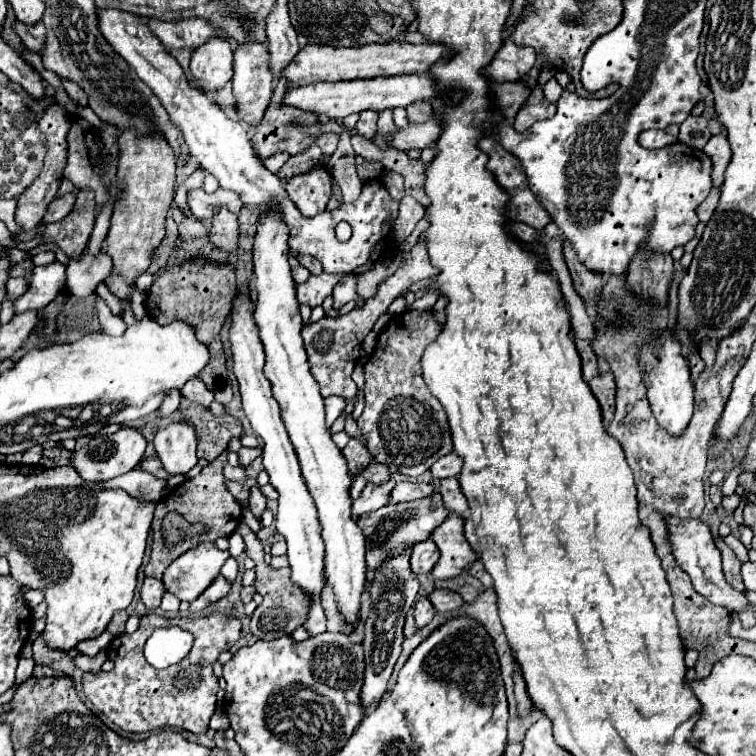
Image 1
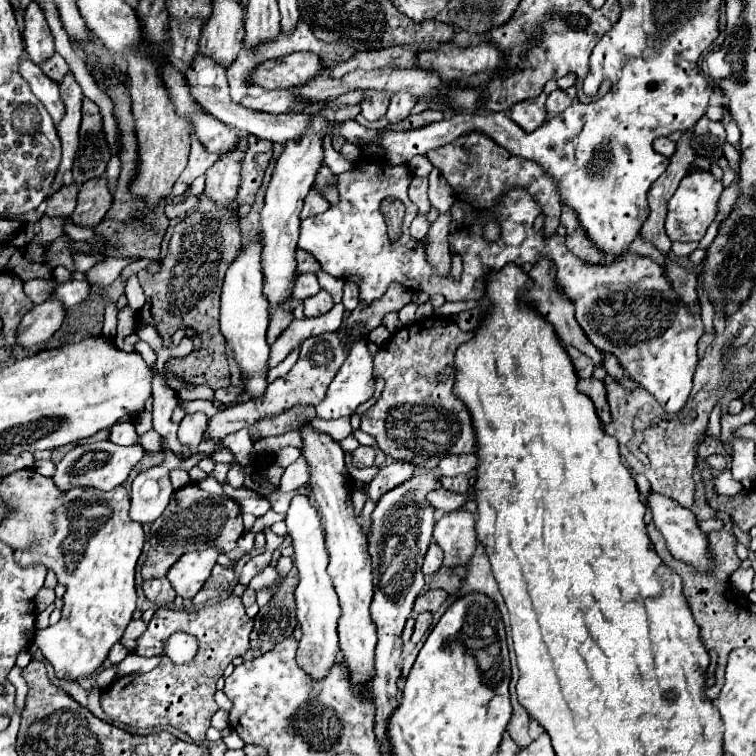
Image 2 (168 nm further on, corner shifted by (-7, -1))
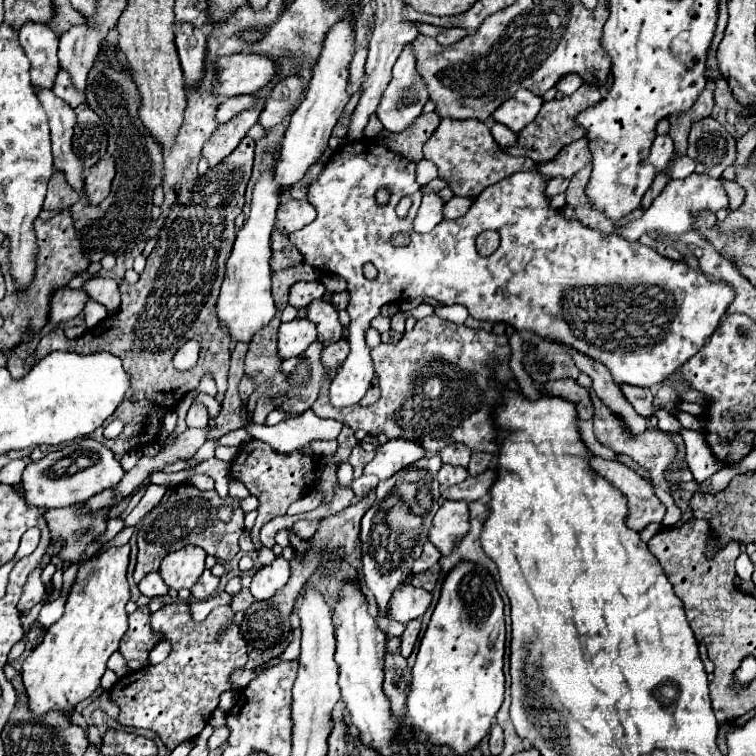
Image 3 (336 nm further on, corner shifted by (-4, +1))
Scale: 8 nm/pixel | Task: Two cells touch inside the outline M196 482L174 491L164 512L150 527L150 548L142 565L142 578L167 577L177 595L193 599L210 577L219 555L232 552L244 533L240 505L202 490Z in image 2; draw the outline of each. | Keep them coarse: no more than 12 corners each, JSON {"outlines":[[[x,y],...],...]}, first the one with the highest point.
{"outlines":[[[192,482],[152,522],[144,580],[183,552],[236,548],[240,505]],[[183,552],[165,577],[191,600],[210,577],[221,552]]]}

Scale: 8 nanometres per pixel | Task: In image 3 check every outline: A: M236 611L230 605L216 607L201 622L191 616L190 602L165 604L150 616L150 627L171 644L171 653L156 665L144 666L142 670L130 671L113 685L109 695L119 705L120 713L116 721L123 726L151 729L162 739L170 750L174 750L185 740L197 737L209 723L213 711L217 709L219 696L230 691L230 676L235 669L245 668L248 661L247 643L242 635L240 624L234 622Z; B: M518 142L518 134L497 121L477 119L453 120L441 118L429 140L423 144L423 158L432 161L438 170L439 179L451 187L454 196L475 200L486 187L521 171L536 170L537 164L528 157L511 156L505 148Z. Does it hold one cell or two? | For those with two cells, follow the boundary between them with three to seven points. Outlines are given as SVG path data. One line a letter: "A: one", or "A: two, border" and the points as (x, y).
A: one
B: two, border (489, 123), (489, 130), (494, 140), (504, 150)

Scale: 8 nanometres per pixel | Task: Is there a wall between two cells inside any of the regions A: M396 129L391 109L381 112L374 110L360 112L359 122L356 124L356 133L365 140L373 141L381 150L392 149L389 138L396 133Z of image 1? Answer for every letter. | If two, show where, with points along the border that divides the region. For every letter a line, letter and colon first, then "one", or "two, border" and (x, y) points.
A: two, border (378, 112), (377, 128), (372, 140)

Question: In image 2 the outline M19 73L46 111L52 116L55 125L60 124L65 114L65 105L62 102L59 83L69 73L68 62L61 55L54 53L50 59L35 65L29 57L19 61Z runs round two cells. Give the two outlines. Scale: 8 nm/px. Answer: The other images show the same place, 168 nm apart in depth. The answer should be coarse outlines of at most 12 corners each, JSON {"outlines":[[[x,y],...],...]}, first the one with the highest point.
{"outlines":[[[56,52],[39,66],[56,84],[69,73],[68,62]],[[29,57],[19,73],[55,125],[65,114],[59,84]]]}

